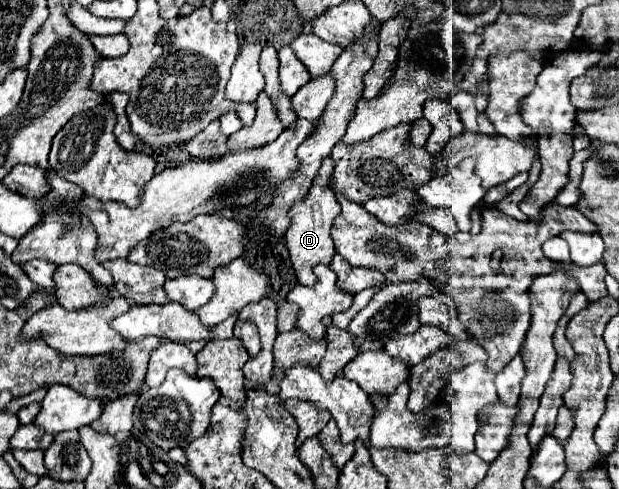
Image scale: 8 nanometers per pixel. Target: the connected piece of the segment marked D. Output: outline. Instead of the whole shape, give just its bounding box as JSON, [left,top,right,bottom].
[286,159,341,285]

